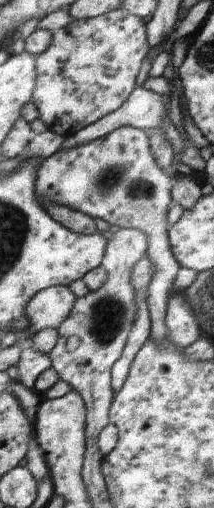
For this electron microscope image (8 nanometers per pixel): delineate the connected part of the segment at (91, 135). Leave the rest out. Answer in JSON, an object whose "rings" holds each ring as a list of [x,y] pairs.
{"rings":[[[135,87],[129,98],[117,110],[102,116],[88,127],[75,132],[73,136],[65,137],[59,150],[77,148],[107,136],[121,126],[133,126],[143,130],[157,130],[163,126],[167,116],[167,108],[161,100],[161,95],[148,87]]]}

